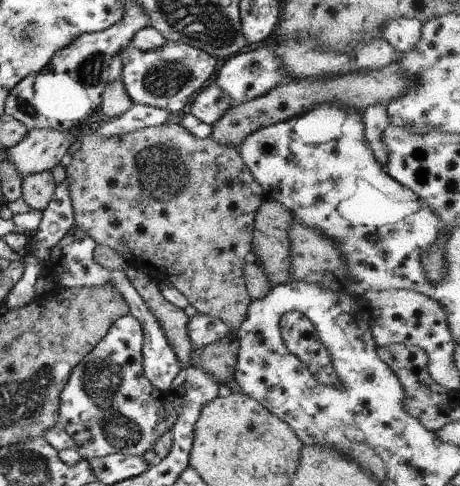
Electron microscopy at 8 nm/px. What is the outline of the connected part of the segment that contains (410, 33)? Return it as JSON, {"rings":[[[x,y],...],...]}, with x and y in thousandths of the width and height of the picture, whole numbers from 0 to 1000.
{"rings":[[[867,35],[828,51],[826,72],[859,101],[859,123],[865,128],[880,105],[902,97],[915,72],[917,47],[898,37]]]}

